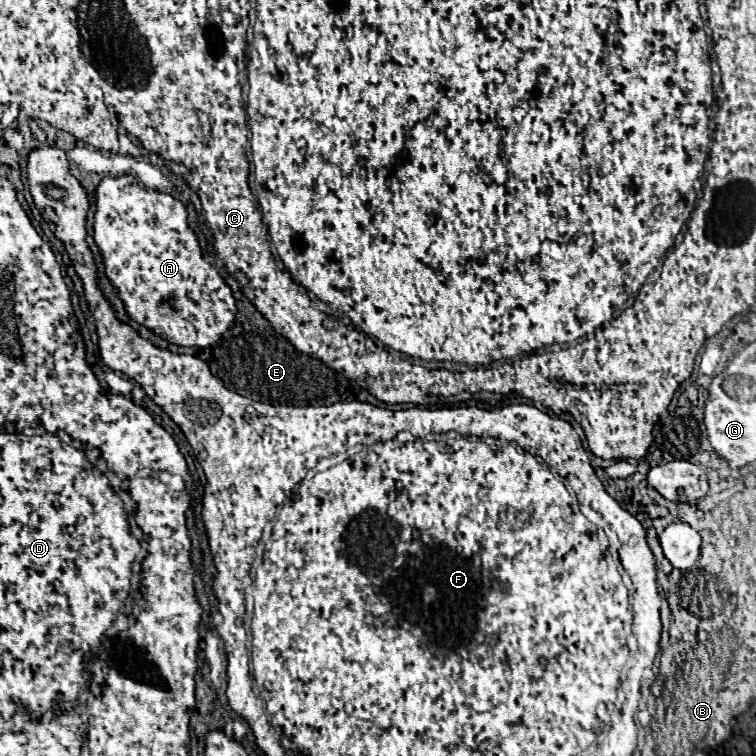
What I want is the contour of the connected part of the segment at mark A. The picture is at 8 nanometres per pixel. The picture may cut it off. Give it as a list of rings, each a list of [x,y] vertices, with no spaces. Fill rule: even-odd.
[[[132,175],[106,177],[96,189],[96,221],[94,241],[104,255],[106,275],[118,289],[126,305],[126,313],[156,335],[182,347],[208,347],[232,327],[236,319],[236,303],[230,287],[220,273],[204,261],[198,239],[188,227],[186,207],[168,193],[146,189]]]

